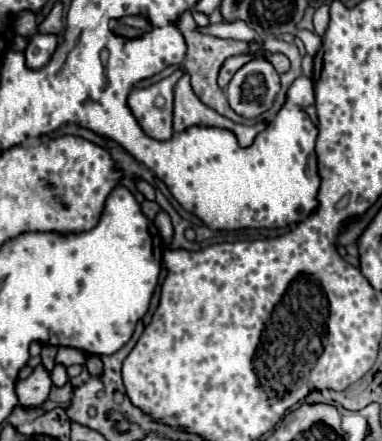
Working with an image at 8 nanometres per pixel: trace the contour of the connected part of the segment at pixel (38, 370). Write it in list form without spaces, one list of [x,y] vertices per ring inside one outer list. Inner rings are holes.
[[[37,365],[33,369],[33,373],[25,379],[25,381],[17,381],[17,397],[19,397],[19,403],[23,407],[29,407],[29,405],[39,405],[47,399],[49,395],[49,389],[51,389],[51,373],[43,367],[43,365]]]

